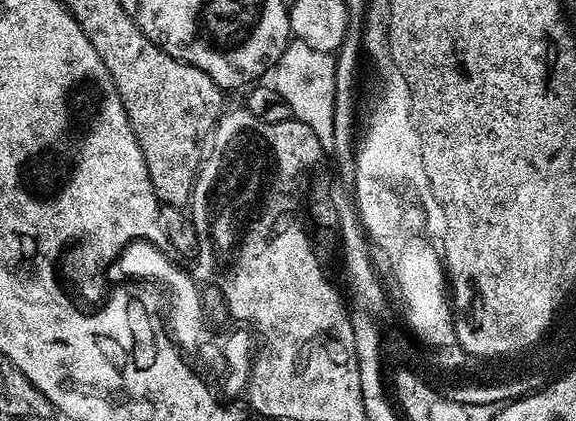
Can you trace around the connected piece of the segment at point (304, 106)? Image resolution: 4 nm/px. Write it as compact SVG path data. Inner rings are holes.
M293 38L283 50L281 57L277 59L272 76L271 83L279 90L283 102L287 102L292 119L311 126L311 130L315 130L323 147L332 150L335 146L335 102L337 101L336 55L332 52L311 50L307 42Z

